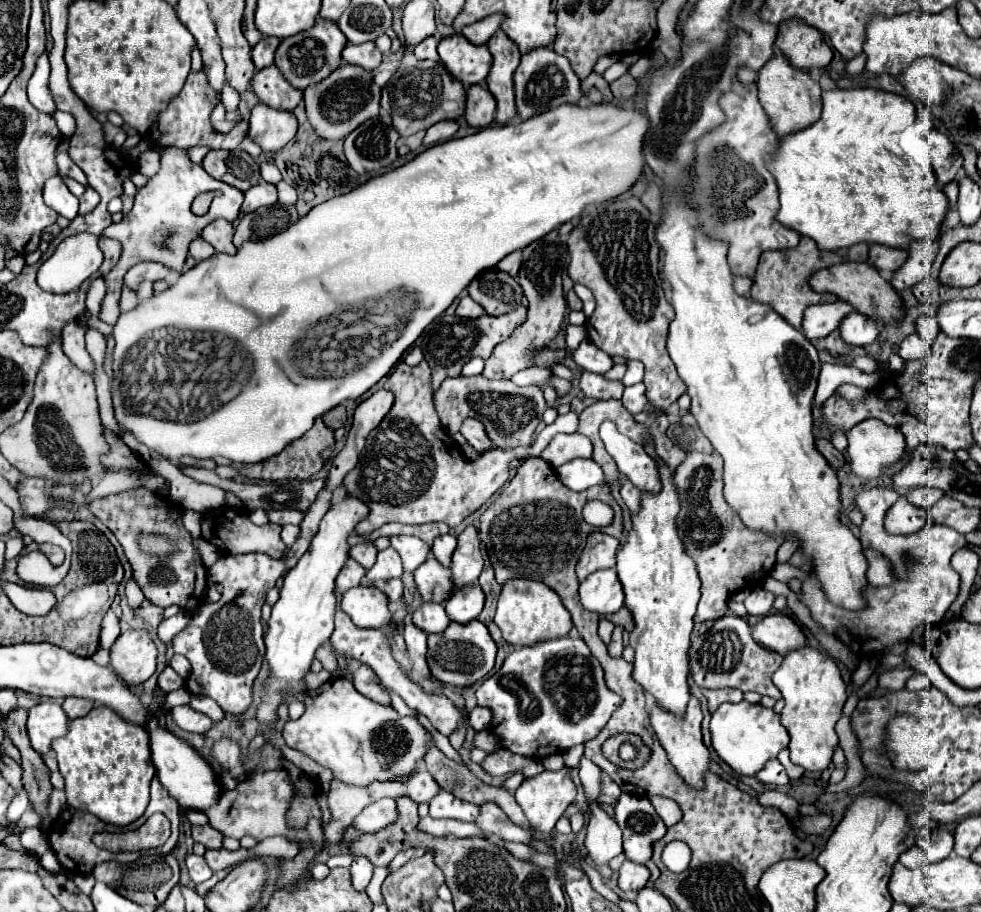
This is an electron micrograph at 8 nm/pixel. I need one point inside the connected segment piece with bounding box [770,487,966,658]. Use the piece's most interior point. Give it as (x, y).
(927, 585)

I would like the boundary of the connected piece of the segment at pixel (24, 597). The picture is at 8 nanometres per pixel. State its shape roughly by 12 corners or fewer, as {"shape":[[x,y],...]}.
{"shape":[[2,583],[12,605],[46,615],[56,605],[48,589]]}

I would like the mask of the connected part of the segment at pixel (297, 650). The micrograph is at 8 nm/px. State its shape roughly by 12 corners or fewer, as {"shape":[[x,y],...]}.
{"shape":[[346,495],[286,573],[266,631],[274,725],[334,631],[334,581],[370,513]]}

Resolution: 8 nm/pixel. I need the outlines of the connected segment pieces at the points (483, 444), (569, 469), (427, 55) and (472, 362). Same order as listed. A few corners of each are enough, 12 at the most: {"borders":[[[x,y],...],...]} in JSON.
{"borders":[[[464,419],[460,433],[482,453],[494,449],[478,419]],[[592,459],[556,467],[556,477],[572,491],[604,483]],[[434,37],[424,39],[414,49],[416,59],[438,61]],[[480,357],[471,358],[464,365],[461,375],[479,375],[485,361]]]}

